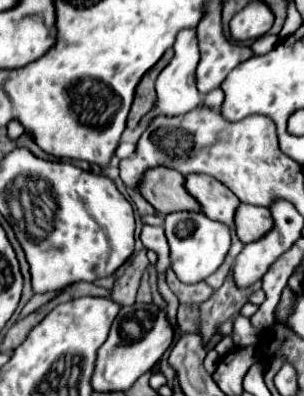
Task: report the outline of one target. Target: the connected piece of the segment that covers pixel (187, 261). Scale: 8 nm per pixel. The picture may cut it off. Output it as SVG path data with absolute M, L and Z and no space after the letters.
M173 212L165 216L165 236L171 246L171 270L183 284L199 284L209 278L221 264L231 246L229 228L221 222L209 220L197 212Z

